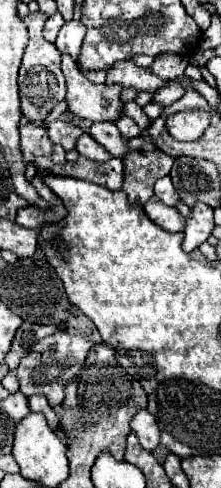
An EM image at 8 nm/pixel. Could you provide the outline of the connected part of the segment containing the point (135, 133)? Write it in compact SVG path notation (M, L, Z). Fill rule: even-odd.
M121 117L119 123L117 123L117 127L119 127L119 131L121 131L121 135L123 135L125 139L141 137L141 133L143 133L143 131L137 127L137 123L135 123L133 119L129 119L129 117Z

